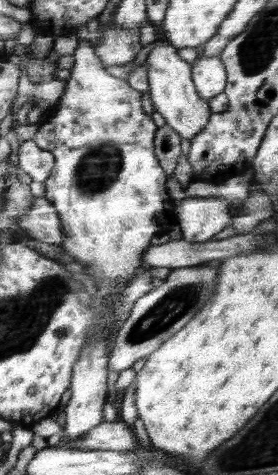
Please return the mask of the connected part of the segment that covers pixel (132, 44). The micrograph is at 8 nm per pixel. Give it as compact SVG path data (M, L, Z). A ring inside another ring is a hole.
M112 21L101 27L102 41L93 47L103 66L127 66L143 48L139 30L123 30Z

